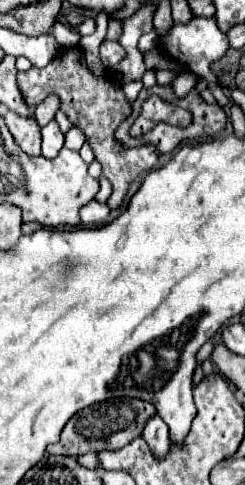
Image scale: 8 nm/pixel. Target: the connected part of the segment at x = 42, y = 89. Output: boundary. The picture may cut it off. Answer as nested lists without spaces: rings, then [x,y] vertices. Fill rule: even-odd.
[[[80,47],[60,49],[46,67],[32,67],[30,71],[18,73],[18,87],[28,107],[36,107],[48,95],[60,97],[60,111],[64,111],[64,115],[70,119],[70,123],[74,123],[74,127],[82,129],[86,143],[90,143],[96,161],[102,165],[102,175],[112,183],[112,195],[108,199],[110,209],[118,209],[118,205],[122,203],[130,185],[130,175],[140,175],[142,171],[148,171],[158,163],[160,151],[154,145],[126,149],[114,139],[114,131],[130,113],[130,103],[126,101],[116,77],[112,77],[110,73],[106,73],[104,77],[96,77],[92,73]]]

